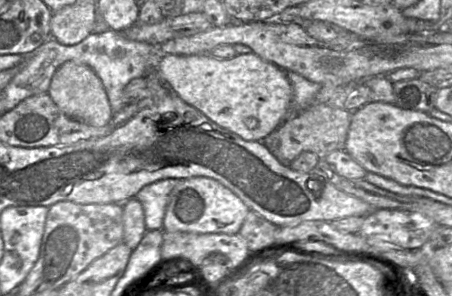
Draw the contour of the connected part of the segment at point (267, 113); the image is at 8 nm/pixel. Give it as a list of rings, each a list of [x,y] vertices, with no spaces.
[[[255,53],[237,54],[234,58],[223,60],[213,57],[211,54],[196,54],[196,55],[164,55],[161,60],[158,70],[161,77],[169,86],[179,95],[179,97],[187,104],[193,106],[202,112],[207,118],[213,121],[218,126],[240,136],[246,141],[262,141],[272,131],[276,130],[287,118],[287,112],[293,98],[293,90],[291,83],[286,75],[286,72],[275,64],[262,59]]]

